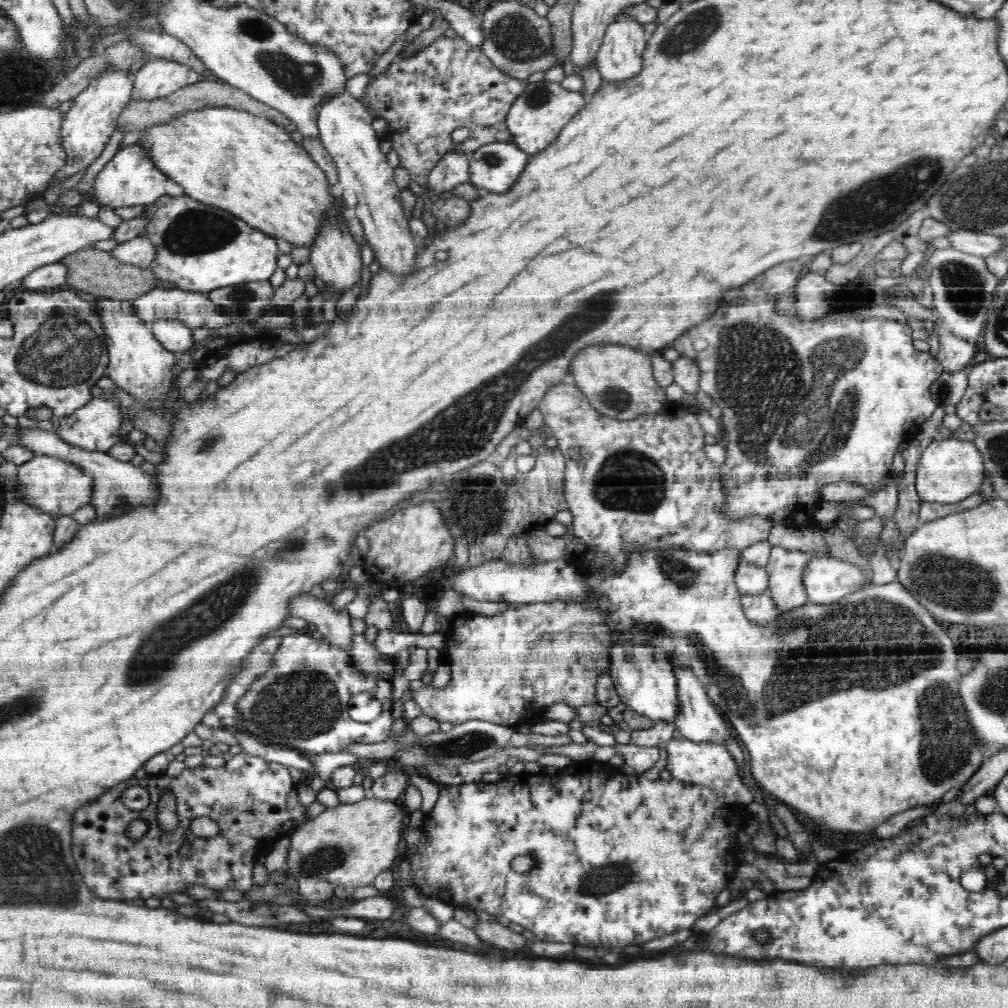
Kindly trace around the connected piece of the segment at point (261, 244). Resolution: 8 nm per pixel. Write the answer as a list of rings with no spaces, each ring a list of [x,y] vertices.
[[[164,194],[152,204],[144,205],[145,226],[140,238],[147,239],[156,247],[156,258],[150,268],[159,280],[174,282],[178,288],[190,292],[210,292],[217,288],[232,287],[235,284],[269,280],[274,274],[279,251],[276,238],[252,228],[240,217],[227,210],[201,203],[186,194],[181,197]]]

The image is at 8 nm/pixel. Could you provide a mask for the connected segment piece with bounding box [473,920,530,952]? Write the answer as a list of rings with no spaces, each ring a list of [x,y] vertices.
[[[478,921],[473,931],[477,938],[489,946],[498,950],[524,950],[530,941],[523,938],[522,934],[512,932],[510,928],[496,922]]]

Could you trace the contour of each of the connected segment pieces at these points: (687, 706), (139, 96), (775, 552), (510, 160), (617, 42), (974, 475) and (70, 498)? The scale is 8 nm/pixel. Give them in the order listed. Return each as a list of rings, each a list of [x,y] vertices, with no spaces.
[[[674,666],[673,671],[677,680],[677,699],[679,715],[673,724],[678,728],[681,737],[694,742],[722,743],[726,745],[728,740],[733,740],[728,733],[728,722],[722,718],[722,714],[716,710],[716,705],[708,698],[707,692],[702,686],[696,673],[689,667]]]
[[[156,57],[143,65],[135,74],[132,101],[154,101],[177,92],[194,79],[187,64]]]
[[[773,546],[765,570],[769,575],[769,591],[778,606],[779,613],[785,613],[809,602],[808,593],[802,584],[802,569],[817,557],[830,557],[830,551],[802,551]]]
[[[511,140],[484,144],[470,156],[469,182],[482,192],[508,192],[520,178],[529,158]]]
[[[620,12],[607,27],[595,58],[595,66],[604,82],[636,76],[641,70],[646,45],[644,26],[626,12]]]
[[[957,438],[934,440],[921,453],[916,472],[916,492],[929,503],[959,503],[979,491],[985,480],[984,462],[973,441]]]
[[[35,455],[29,462],[18,466],[18,480],[24,500],[28,500],[28,506],[36,506],[40,511],[52,516],[72,517],[78,509],[91,504],[92,476],[85,474],[74,464],[58,460],[56,456]]]

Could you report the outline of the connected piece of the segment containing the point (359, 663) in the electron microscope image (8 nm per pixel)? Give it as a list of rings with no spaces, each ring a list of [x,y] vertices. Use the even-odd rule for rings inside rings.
[[[353,634],[350,644],[350,655],[359,672],[378,676],[385,680],[391,680],[397,670],[394,664],[388,660],[385,654],[378,652],[374,644],[364,638],[364,634]]]

